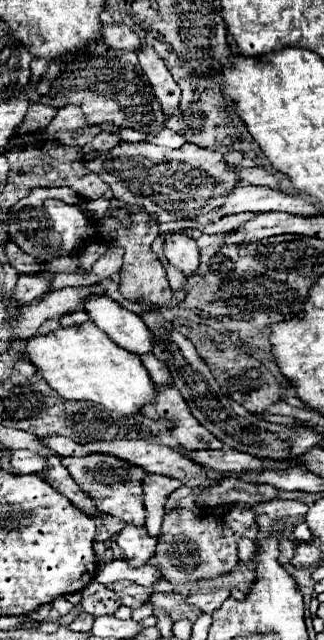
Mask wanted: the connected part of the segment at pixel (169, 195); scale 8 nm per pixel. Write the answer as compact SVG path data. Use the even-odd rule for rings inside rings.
M120 141L114 149L108 151L90 151L84 155L84 163L88 171L98 173L98 177L110 185L110 191L118 201L124 201L128 205L140 205L148 213L158 213L158 211L196 211L196 209L214 209L216 205L222 205L222 197L236 187L238 177L224 167L224 157L216 151L196 147L192 143L186 143L178 149L168 149L154 145L150 141L140 141L140 143L128 143Z

